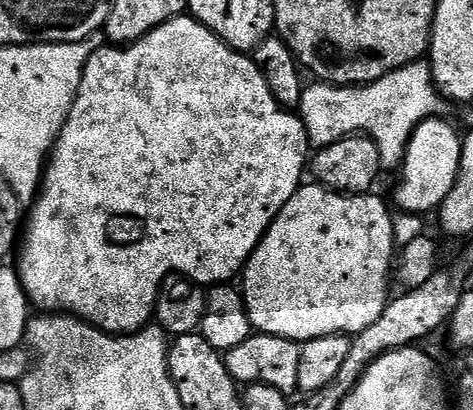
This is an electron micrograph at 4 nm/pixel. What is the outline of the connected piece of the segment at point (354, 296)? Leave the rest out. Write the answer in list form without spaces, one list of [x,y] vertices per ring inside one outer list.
[[[318,184],[300,185],[292,198],[287,201],[285,208],[281,208],[281,212],[273,220],[273,224],[267,229],[259,246],[251,254],[251,259],[247,261],[246,266],[241,271],[241,279],[243,278],[243,286],[241,285],[241,293],[243,295],[243,303],[249,312],[249,320],[252,327],[260,334],[272,334],[273,336],[281,336],[288,338],[300,344],[313,340],[317,336],[333,336],[334,334],[345,334],[354,336],[361,333],[365,328],[369,328],[369,324],[382,316],[385,312],[389,301],[389,293],[387,294],[387,281],[393,278],[393,259],[397,254],[395,245],[395,237],[393,236],[393,217],[392,211],[387,211],[387,206],[379,198],[374,198],[374,193],[366,194],[337,194],[333,190],[328,190],[326,186]]]

